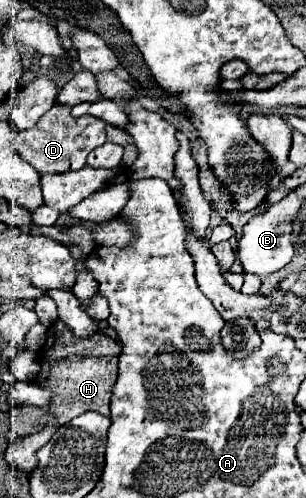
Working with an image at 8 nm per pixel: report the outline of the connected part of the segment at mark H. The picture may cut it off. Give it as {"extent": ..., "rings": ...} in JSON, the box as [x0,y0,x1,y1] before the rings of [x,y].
{"extent":[35,320,121,424],"rings":[[[57,320],[47,330],[47,340],[39,350],[41,372],[35,376],[35,382],[47,386],[53,394],[51,410],[55,412],[55,424],[67,424],[83,412],[99,412],[109,416],[111,388],[117,382],[117,358],[121,354],[121,342],[97,332],[89,340],[77,340],[69,326],[63,320]]]}

